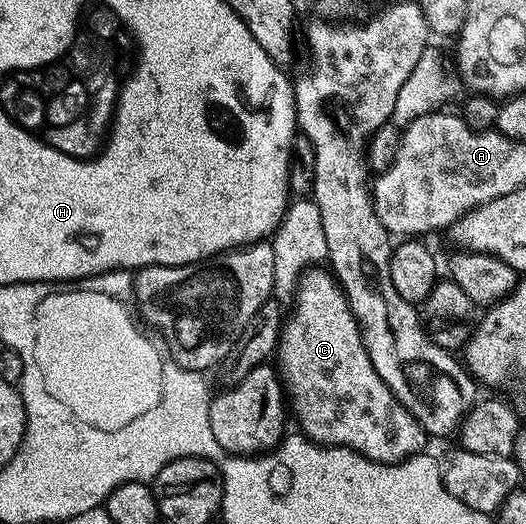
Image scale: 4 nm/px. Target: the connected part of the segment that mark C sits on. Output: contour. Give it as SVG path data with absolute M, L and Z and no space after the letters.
M306 269L302 272L301 278L297 282L297 288L293 292L294 312L290 315L290 320L283 322L280 327L280 334L277 337L276 359L278 357L278 365L276 364L276 375L280 380L280 387L284 392L285 402L288 404L289 414L298 422L297 430L301 432L311 443L316 443L324 447L347 447L356 453L360 453L365 459L371 459L377 463L403 463L405 459L409 459L412 455L417 455L423 450L422 447L428 442L428 436L422 430L422 426L416 421L416 417L412 417L412 413L408 413L408 409L404 409L404 405L400 405L400 401L390 392L388 385L384 385L384 381L380 377L380 373L376 373L376 369L372 365L372 361L366 352L366 346L362 343L362 330L358 327L353 315L350 314L350 302L346 299L346 295L338 286L333 274L329 270L314 271L318 269Z

